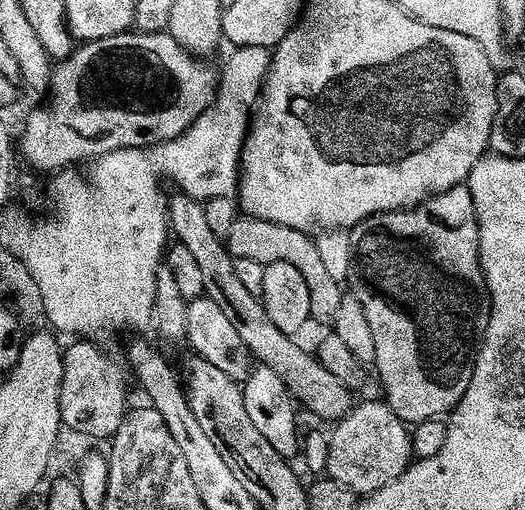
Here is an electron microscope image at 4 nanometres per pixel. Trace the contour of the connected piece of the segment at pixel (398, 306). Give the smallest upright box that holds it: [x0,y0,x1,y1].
[349,186,491,426]

